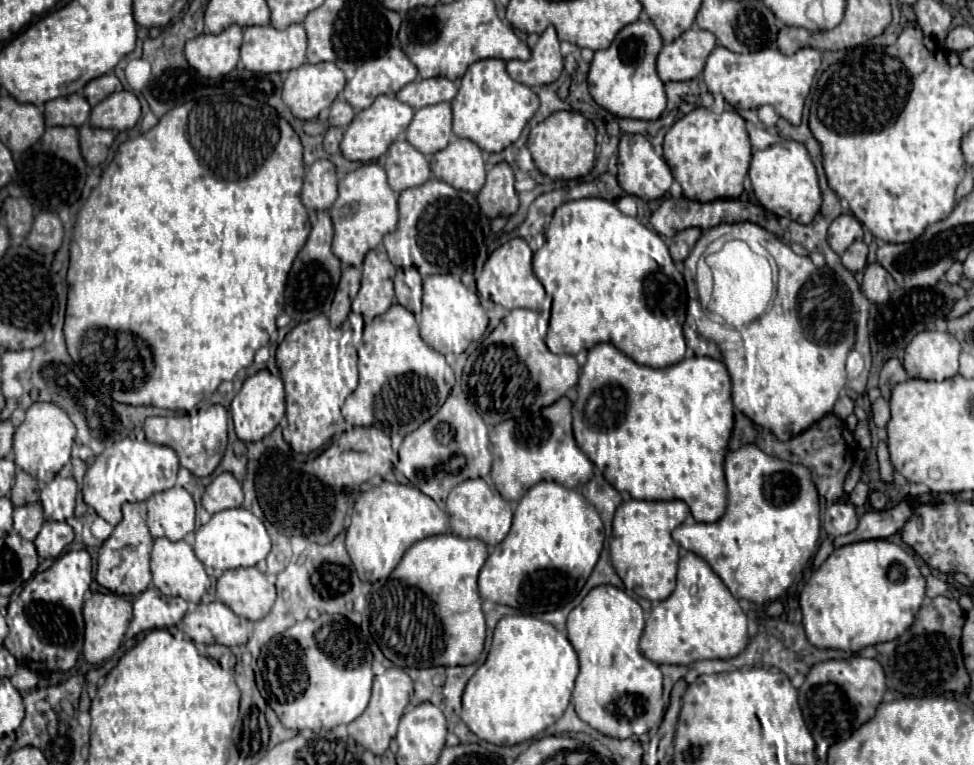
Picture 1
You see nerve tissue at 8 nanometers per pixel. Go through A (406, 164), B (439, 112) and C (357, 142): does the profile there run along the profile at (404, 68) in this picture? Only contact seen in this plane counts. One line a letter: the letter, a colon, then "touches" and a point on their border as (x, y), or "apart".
A: apart
B: apart
C: touches (369, 106)

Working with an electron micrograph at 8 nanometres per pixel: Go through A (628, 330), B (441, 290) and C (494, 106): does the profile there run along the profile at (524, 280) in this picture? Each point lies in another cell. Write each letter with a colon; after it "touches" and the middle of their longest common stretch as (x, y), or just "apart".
A: touches (534, 273)
B: touches (486, 327)
C: apart

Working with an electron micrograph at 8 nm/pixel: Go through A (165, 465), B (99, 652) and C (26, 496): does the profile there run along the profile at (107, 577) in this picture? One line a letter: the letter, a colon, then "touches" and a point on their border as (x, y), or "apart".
A: touches (121, 509)
B: touches (120, 595)
C: apart

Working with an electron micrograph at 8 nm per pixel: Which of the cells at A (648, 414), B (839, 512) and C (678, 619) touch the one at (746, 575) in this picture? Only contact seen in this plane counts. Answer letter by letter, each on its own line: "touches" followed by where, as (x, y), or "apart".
A: touches (726, 493)
B: touches (820, 521)
C: touches (715, 573)

